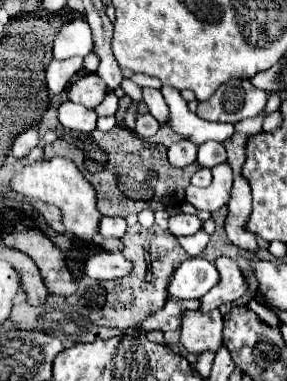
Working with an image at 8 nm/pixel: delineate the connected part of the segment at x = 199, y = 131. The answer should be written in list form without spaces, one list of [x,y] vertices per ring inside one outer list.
[[[161,87],[163,97],[167,99],[169,107],[171,107],[171,123],[169,127],[181,135],[183,139],[189,139],[197,145],[205,143],[205,141],[225,141],[227,137],[233,135],[233,125],[229,123],[213,123],[213,121],[205,121],[199,115],[191,113],[187,109],[187,101],[171,87]]]

